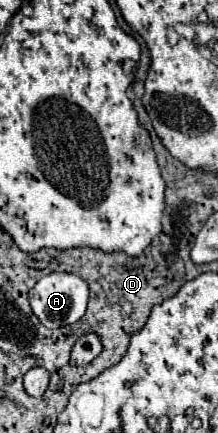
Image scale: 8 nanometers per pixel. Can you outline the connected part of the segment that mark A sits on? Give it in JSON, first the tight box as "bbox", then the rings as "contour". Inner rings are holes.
{"bbox":[30,273,88,329],"contour":[[[50,273],[30,291],[30,305],[44,327],[58,329],[86,313],[88,293],[88,283],[80,275]]]}

